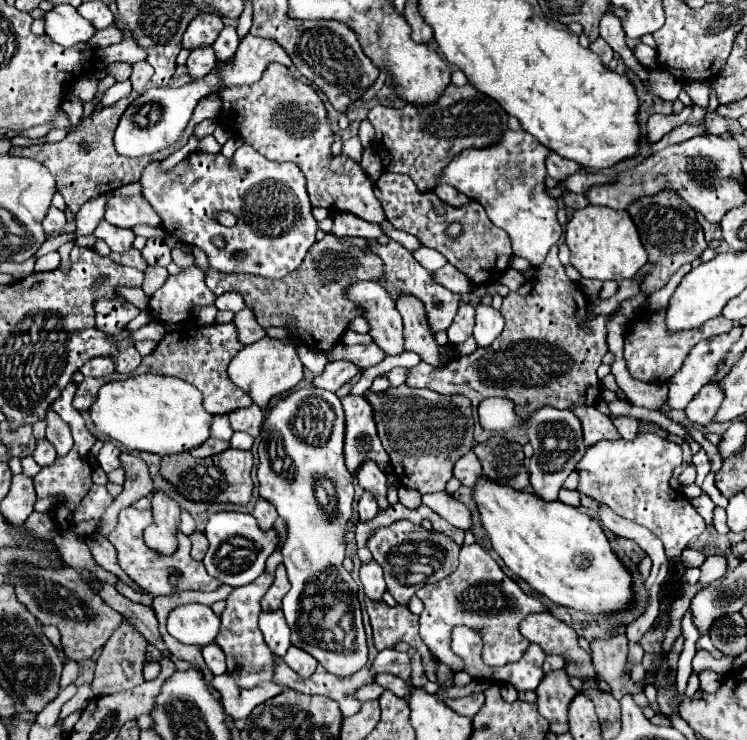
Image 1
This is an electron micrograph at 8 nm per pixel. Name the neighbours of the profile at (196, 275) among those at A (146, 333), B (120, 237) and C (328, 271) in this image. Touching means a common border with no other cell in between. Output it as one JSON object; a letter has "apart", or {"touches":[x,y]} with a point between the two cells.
{"A":{"touches":[158,321]},"B":"apart","C":{"touches":[207,286]}}

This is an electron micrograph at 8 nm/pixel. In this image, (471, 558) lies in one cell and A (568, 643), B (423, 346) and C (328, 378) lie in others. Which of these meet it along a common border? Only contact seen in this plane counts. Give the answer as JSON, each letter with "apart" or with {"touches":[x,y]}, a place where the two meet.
{"A":{"touches":[522,622]},"B":"apart","C":"apart"}

